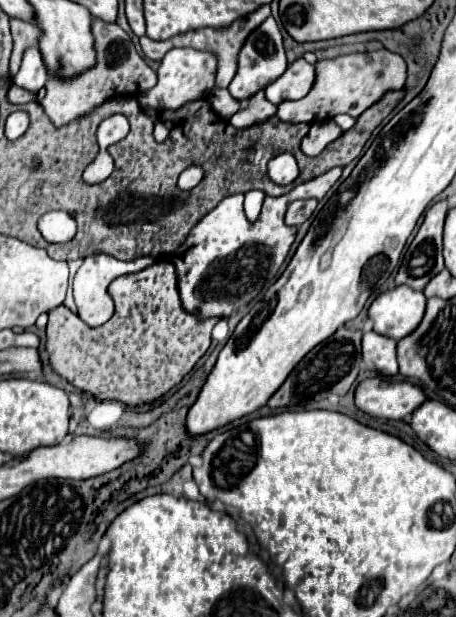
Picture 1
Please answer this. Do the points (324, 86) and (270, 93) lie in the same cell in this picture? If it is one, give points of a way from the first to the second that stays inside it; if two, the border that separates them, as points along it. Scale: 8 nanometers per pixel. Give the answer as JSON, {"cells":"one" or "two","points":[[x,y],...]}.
{"cells":"two","points":[[277,105],[286,103],[286,101],[303,99],[309,94],[314,88],[316,78],[315,64]]}

